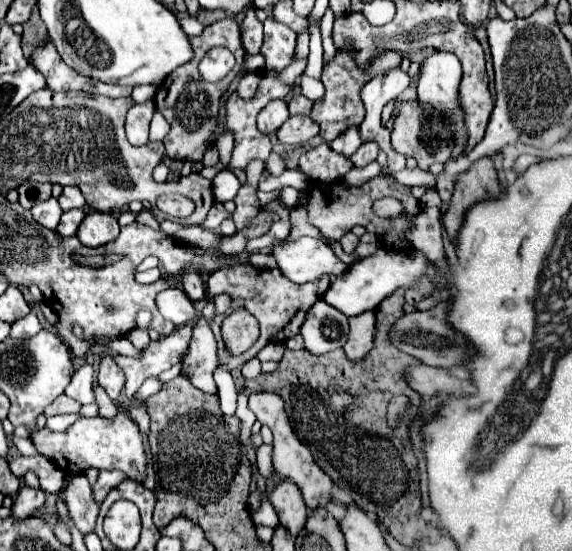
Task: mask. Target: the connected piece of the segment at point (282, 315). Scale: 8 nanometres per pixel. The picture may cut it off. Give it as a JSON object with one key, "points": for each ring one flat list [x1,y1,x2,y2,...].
{"points":[[243,263,243,265,235,265,235,267,227,267,227,269,219,269,219,271,211,273,207,277,205,285,207,285,207,305,203,307,203,317,215,333,217,347,219,347,219,315,215,315,215,297,229,295,233,299,233,303,241,301,243,307,259,321,259,329,261,329,259,341,247,353,243,353,239,357,229,357,229,355,223,357,223,351,221,351,221,355,217,351,219,367,235,371,243,363,253,359,265,345,281,343,281,341,287,341,289,337,295,337,299,333,299,327,301,327,301,321,297,317,301,313,307,313,311,303,315,303,315,299,323,297,323,293,329,287,329,277,321,277,321,279,315,279,315,281,309,281,303,285,295,285,289,279,277,277,277,269,257,269,257,267,251,267,249,263]]}

